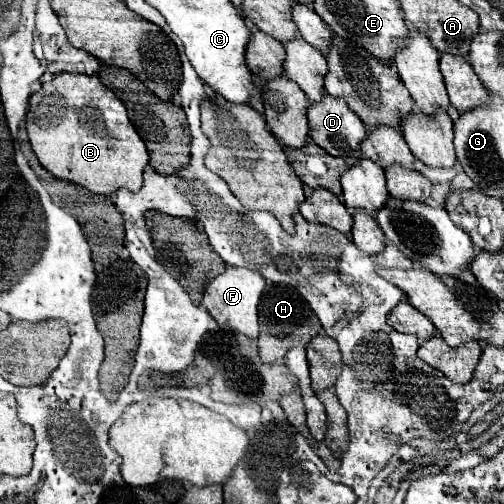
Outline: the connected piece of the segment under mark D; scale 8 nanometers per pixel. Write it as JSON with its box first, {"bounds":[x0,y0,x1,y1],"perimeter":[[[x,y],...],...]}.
{"bounds":[308,94,366,164],"perimeter":[[[326,94],[320,104],[310,104],[308,124],[310,124],[312,142],[324,148],[328,154],[340,156],[348,164],[356,164],[360,158],[364,158],[364,154],[360,152],[360,142],[366,138],[366,128],[360,122],[360,118],[340,98],[332,98]]]}

